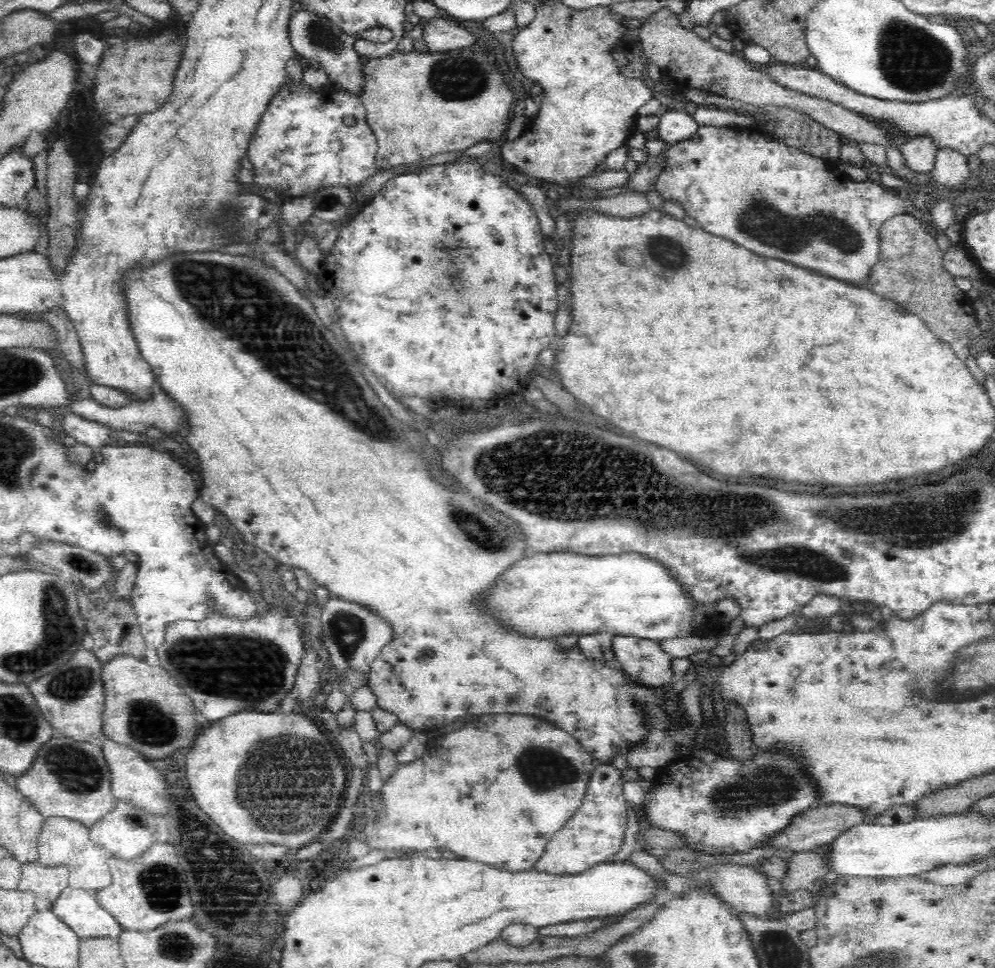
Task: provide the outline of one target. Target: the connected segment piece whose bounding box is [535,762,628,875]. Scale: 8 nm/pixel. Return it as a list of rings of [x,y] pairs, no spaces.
[[[600,763],[594,767],[586,786],[580,808],[568,820],[548,843],[543,857],[536,863],[535,869],[552,874],[576,874],[584,872],[600,860],[618,852],[626,834],[628,822],[627,800],[623,795],[622,773],[612,763]]]

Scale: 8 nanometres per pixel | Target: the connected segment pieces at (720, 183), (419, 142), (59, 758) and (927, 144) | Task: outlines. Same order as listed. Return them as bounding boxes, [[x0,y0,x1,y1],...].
[[655,125,926,289],[361,43,516,169],[13,735,118,828],[901,134,937,173]]

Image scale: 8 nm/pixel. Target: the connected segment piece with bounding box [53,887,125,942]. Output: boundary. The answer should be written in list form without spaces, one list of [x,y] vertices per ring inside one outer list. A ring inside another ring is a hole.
[[[68,887],[54,904],[53,914],[60,918],[81,940],[108,938],[119,942],[124,929],[98,901],[97,894]]]

